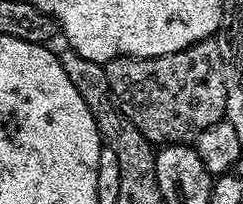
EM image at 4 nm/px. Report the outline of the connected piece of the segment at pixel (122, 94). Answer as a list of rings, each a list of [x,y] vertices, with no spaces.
[[[214,38],[202,39],[201,42],[189,45],[177,53],[165,53],[161,57],[122,55],[111,59],[105,66],[111,98],[119,107],[119,112],[129,121],[133,121],[133,125],[137,125],[139,132],[153,145],[194,144],[196,137],[205,129],[209,129],[209,125],[226,116],[225,77],[219,45]]]

